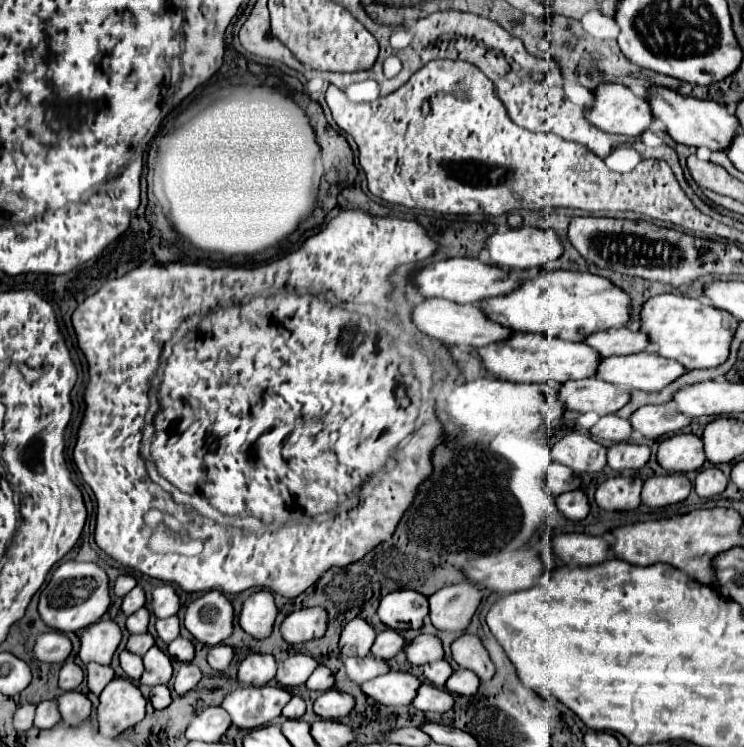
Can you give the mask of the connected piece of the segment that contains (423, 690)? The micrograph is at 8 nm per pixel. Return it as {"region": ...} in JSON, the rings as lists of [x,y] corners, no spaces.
{"region":[[[422,684],[418,688],[418,694],[414,696],[414,702],[412,702],[412,706],[418,710],[438,712],[438,714],[450,710],[452,704],[454,704],[452,694],[442,688],[434,688],[432,684]]]}

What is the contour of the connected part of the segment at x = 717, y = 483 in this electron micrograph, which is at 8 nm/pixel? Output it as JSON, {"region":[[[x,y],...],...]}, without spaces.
{"region":[[[708,466],[702,468],[694,480],[694,490],[700,498],[708,500],[716,494],[720,494],[728,484],[728,478],[722,474],[722,470],[718,466]]]}

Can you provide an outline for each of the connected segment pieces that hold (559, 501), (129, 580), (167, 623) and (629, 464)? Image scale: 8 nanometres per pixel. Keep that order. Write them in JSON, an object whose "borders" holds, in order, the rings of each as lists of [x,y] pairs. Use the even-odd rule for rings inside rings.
{"borders":[[[[570,490],[566,494],[560,494],[556,498],[556,506],[570,520],[584,520],[590,510],[588,498],[582,490]]],[[[124,574],[124,576],[118,576],[116,578],[116,582],[114,582],[114,594],[116,596],[124,596],[124,594],[128,594],[132,588],[136,586],[136,580],[132,578],[132,576],[128,576],[128,574]]],[[[170,616],[170,618],[164,618],[164,620],[156,620],[156,632],[158,636],[170,644],[174,638],[178,638],[178,618],[176,616]]],[[[612,444],[608,448],[608,466],[616,472],[626,468],[642,468],[650,458],[650,446],[646,444]]]]}

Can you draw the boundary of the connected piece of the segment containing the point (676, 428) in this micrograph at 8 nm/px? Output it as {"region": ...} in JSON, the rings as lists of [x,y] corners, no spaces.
{"region":[[[670,404],[660,406],[642,406],[630,416],[630,424],[634,430],[638,430],[642,436],[656,440],[658,436],[670,436],[680,432],[686,424],[690,424],[690,418],[678,412]]]}

